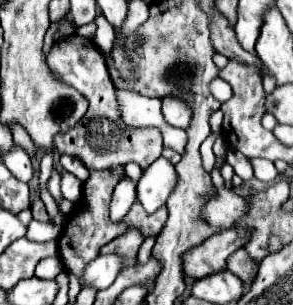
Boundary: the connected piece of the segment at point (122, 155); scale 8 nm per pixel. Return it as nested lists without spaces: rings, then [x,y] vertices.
[[[77,34],[61,38],[51,46],[47,62],[59,80],[77,88],[89,100],[89,110],[83,120],[71,130],[55,136],[55,148],[59,150],[59,154],[77,156],[89,170],[111,169],[127,162],[149,166],[155,158],[161,156],[163,142],[159,128],[131,128],[121,120],[115,86],[109,78],[107,64],[93,40]]]

